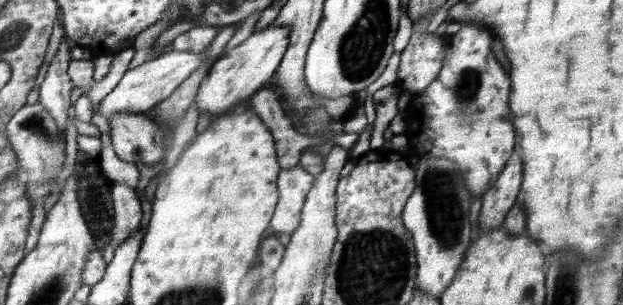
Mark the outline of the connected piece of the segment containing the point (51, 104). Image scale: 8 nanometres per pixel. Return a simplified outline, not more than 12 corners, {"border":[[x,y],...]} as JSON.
{"border":[[62,39],[39,102],[66,131],[73,90],[71,48]]}

